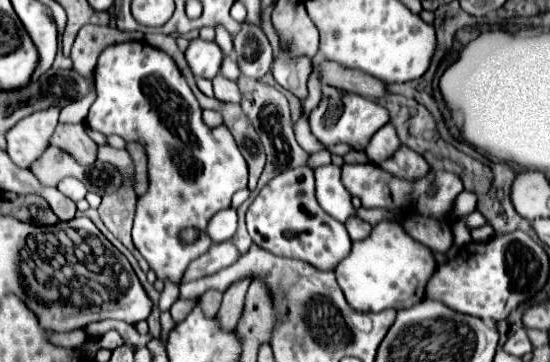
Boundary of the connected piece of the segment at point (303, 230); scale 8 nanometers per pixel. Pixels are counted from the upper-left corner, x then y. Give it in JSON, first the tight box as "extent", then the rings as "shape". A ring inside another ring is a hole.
{"extent":[245,166,351,270],"shape":[[[299,166],[271,178],[247,208],[245,222],[249,236],[263,250],[275,256],[303,260],[319,270],[335,270],[351,250],[345,226],[319,208],[315,200],[315,176],[307,166]]]}

